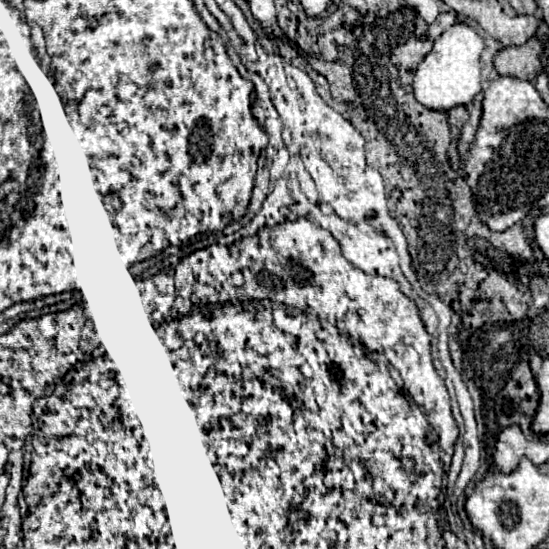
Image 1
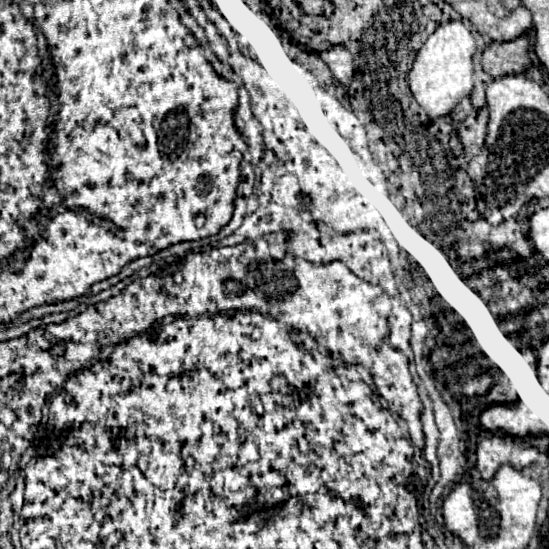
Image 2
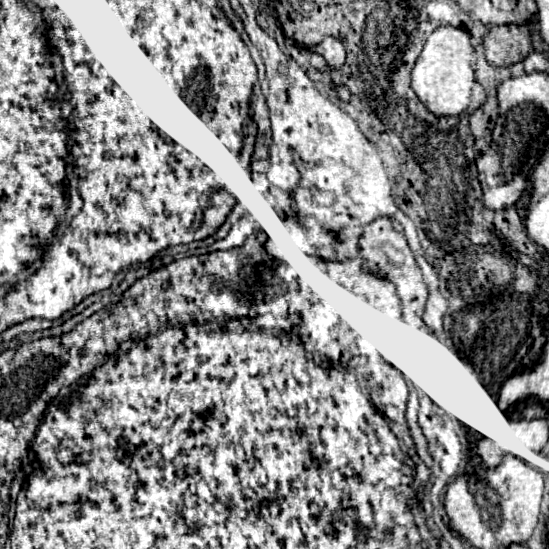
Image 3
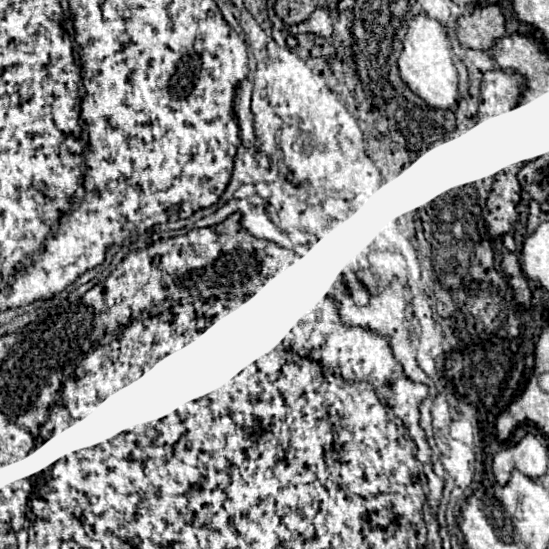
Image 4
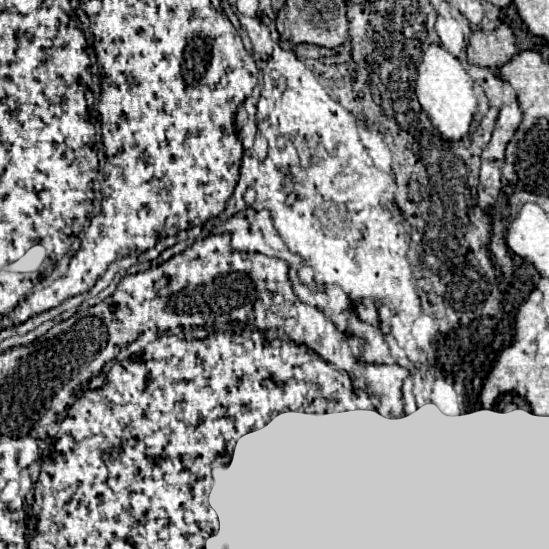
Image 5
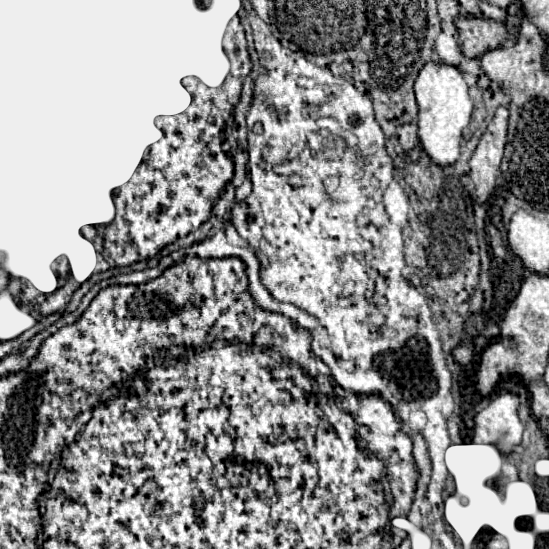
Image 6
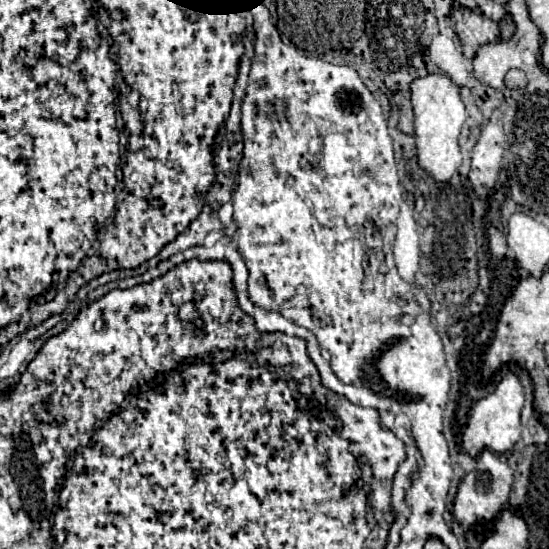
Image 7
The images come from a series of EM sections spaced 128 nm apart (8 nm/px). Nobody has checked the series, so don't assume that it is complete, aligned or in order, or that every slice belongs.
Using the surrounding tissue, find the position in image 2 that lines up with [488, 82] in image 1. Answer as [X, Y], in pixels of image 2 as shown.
[481, 83]

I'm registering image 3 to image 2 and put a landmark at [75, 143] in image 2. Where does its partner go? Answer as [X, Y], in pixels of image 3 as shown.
[79, 144]

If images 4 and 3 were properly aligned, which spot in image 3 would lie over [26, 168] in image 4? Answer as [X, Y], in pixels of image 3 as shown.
[25, 194]

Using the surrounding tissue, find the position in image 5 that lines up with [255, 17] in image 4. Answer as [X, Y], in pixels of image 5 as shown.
[262, 28]

